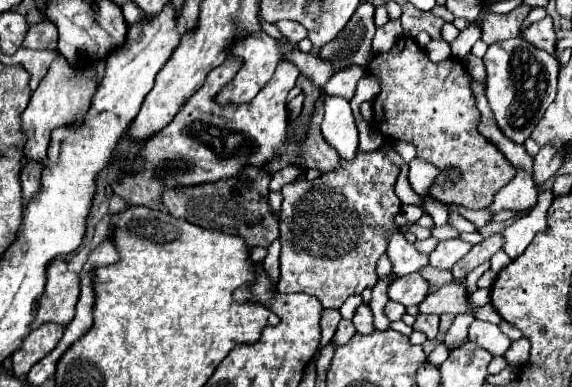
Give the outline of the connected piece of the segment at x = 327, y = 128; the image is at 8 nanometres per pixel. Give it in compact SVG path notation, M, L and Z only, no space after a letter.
M328 97L324 111L324 121L320 125L324 141L332 145L342 159L352 159L358 149L358 127L354 123L348 99Z

